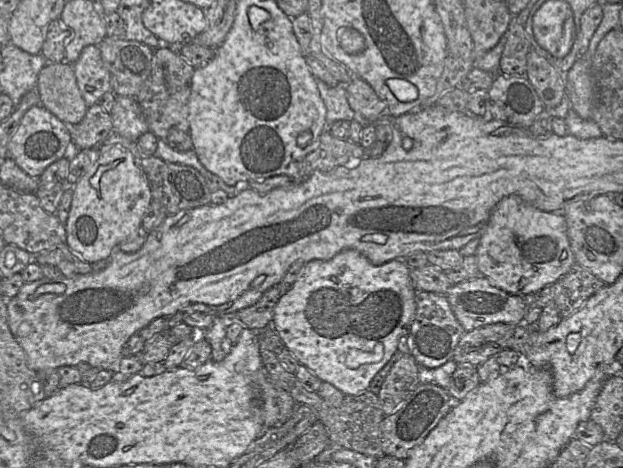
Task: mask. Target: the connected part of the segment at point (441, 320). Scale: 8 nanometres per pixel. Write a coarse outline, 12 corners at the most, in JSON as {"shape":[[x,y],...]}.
{"shape":[[418,291],[408,334],[419,366],[452,359],[466,331],[445,295]]}

